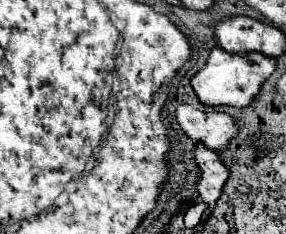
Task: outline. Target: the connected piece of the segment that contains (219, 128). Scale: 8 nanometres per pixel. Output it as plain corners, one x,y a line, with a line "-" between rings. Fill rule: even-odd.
181,104
177,108
179,128
193,140
203,142
207,148
219,150
237,134
235,120
217,108
195,108
191,104

